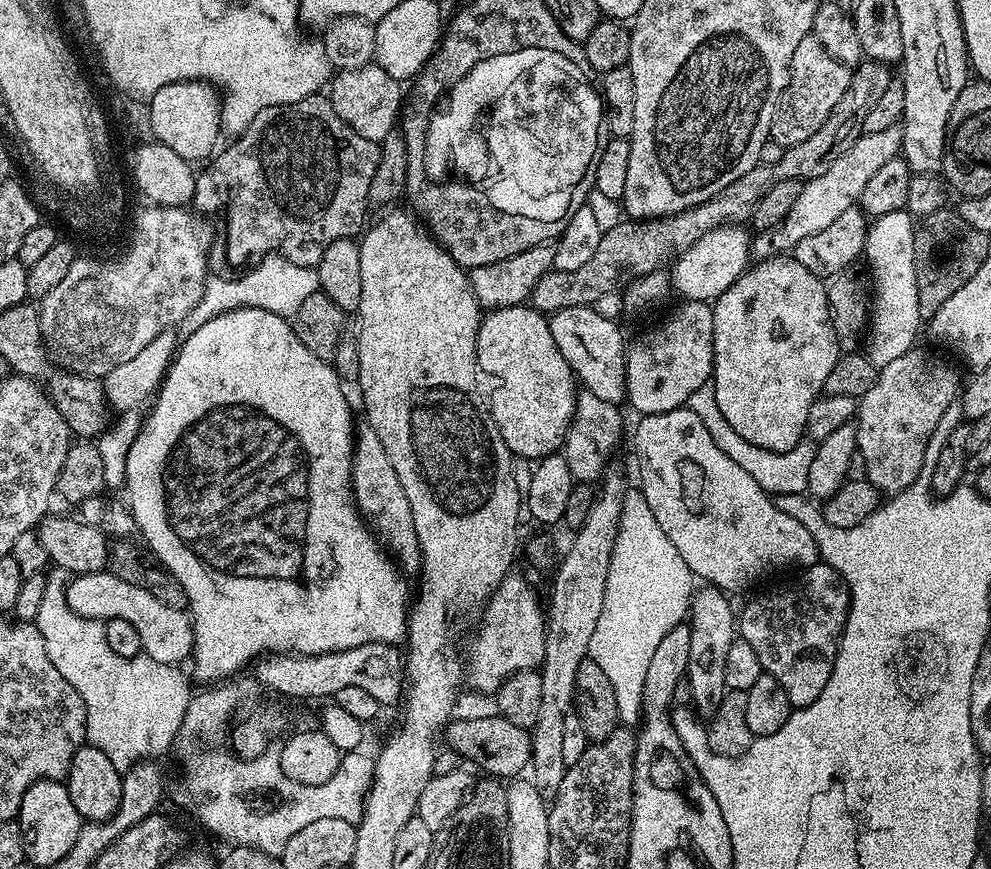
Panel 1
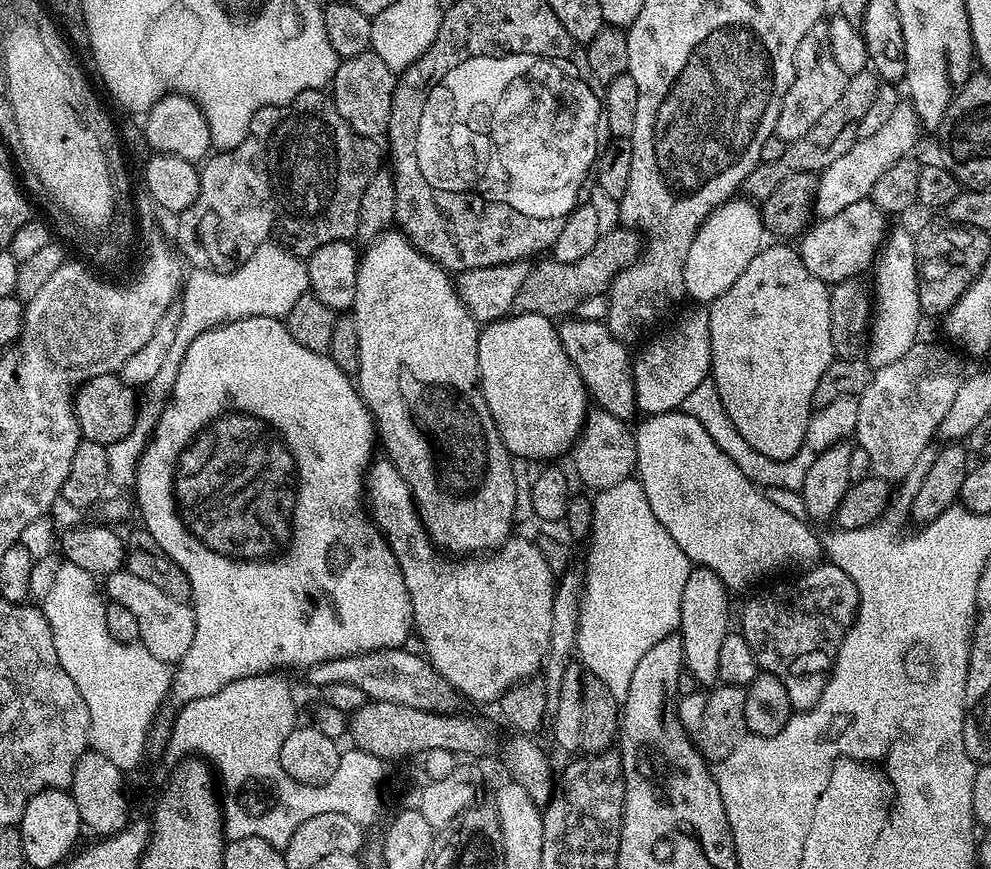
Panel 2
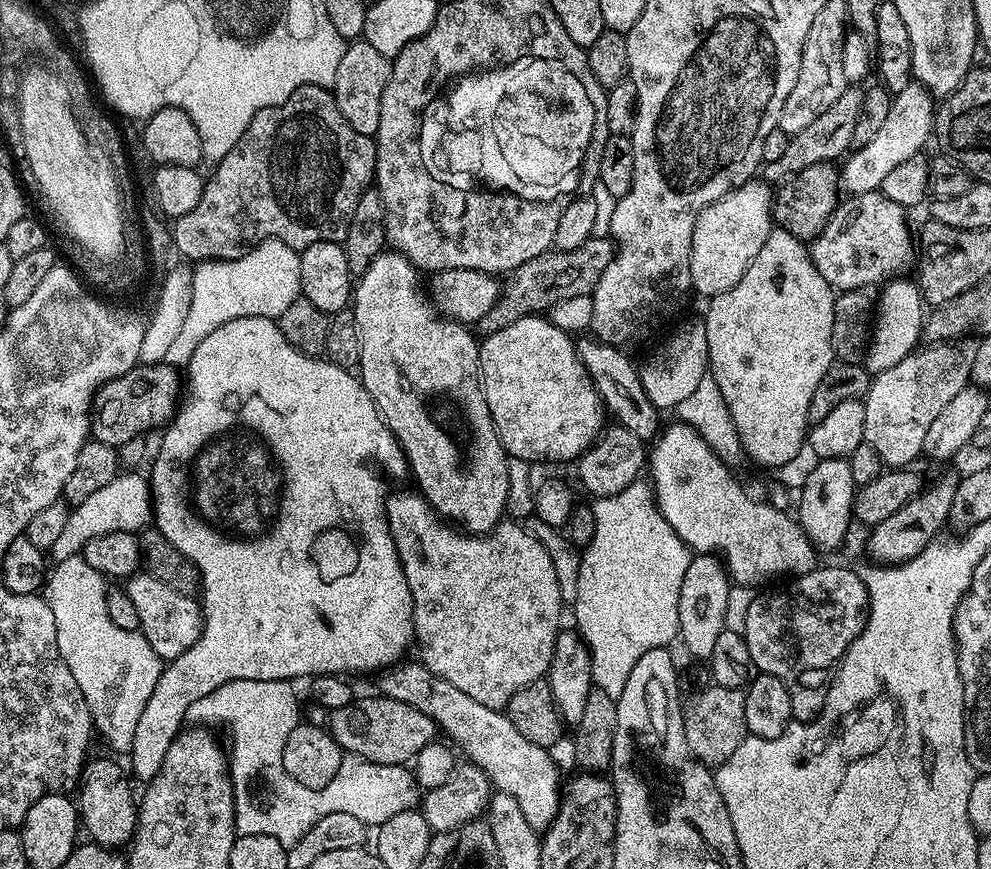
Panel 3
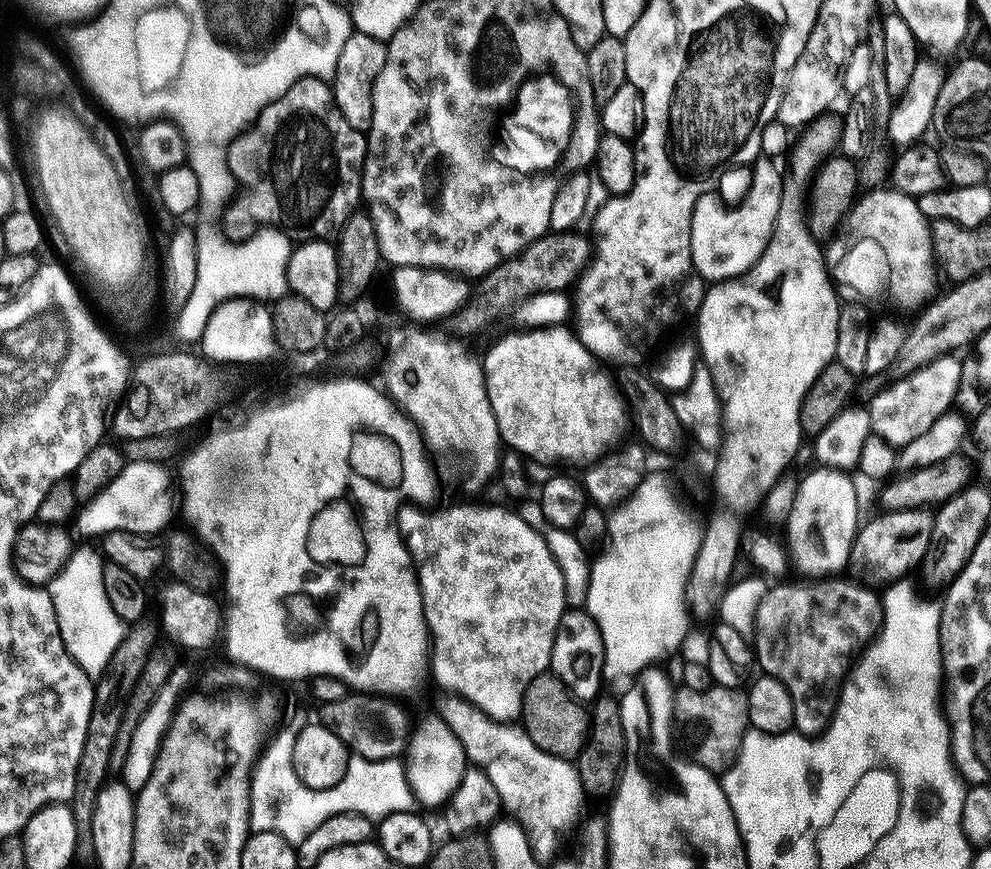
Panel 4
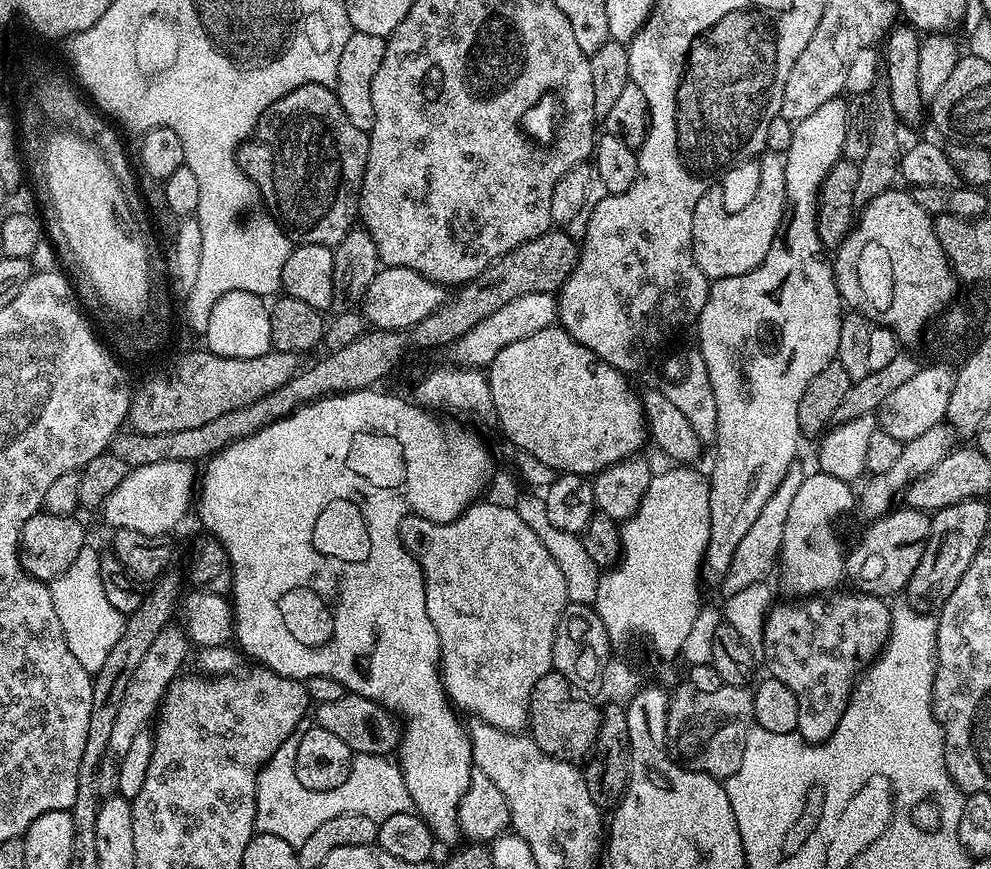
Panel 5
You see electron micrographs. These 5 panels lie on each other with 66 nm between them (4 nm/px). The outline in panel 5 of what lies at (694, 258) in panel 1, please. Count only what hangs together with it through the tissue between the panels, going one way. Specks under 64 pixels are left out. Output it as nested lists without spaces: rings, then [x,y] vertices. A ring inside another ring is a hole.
[[[765,151],[758,160],[761,180],[757,193],[744,210],[725,212],[715,195],[703,196],[696,203],[692,223],[692,249],[698,266],[712,280],[741,276],[757,268],[780,234],[786,220],[786,170],[781,153]]]

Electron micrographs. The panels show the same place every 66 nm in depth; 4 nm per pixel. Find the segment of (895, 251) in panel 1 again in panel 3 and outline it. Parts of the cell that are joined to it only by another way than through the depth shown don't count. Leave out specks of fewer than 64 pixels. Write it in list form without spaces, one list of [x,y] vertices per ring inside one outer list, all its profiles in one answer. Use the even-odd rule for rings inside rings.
[[[893,278],[879,289],[880,301],[877,299],[874,304],[874,323],[870,328],[870,343],[866,353],[866,368],[869,373],[885,372],[890,370],[890,366],[898,366],[898,362],[916,351],[921,343],[926,305],[919,287],[911,279],[904,279]]]

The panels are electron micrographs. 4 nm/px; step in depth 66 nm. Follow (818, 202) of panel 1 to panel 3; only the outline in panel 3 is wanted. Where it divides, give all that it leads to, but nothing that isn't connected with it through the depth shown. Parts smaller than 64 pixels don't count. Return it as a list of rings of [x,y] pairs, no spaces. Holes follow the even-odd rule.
[[[908,84],[906,90],[891,97],[888,106],[890,114],[886,114],[879,121],[881,124],[874,128],[870,142],[866,142],[864,148],[855,149],[843,161],[844,169],[839,169],[839,187],[848,196],[861,196],[879,190],[886,174],[890,174],[890,170],[895,170],[901,162],[906,162],[906,158],[921,155],[925,151],[924,143],[933,135],[934,100],[923,84]]]

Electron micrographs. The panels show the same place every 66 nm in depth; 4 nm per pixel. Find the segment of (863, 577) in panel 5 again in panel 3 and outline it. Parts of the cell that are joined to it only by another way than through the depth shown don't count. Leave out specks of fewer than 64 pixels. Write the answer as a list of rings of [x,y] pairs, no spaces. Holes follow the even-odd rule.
[[[944,472],[937,478],[936,484],[923,489],[898,514],[890,514],[886,522],[875,525],[868,536],[868,552],[873,556],[873,561],[884,566],[895,566],[906,560],[913,560],[921,550],[931,544],[933,539],[941,535],[940,527],[949,523],[948,515],[954,502],[954,490],[960,485],[961,473]]]

